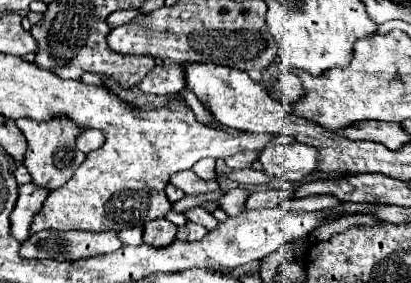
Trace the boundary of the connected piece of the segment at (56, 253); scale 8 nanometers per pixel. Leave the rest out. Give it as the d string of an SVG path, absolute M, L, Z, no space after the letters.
M43 230L21 244L23 258L83 260L115 252L123 246L117 232L79 232L79 230Z

